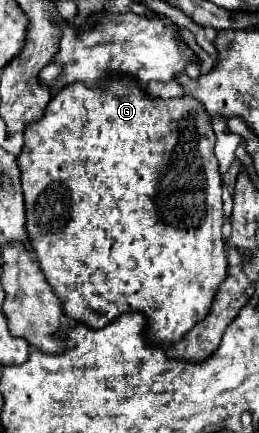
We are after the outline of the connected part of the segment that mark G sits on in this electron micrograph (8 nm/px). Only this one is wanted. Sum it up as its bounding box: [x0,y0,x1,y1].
[18,76,228,346]

